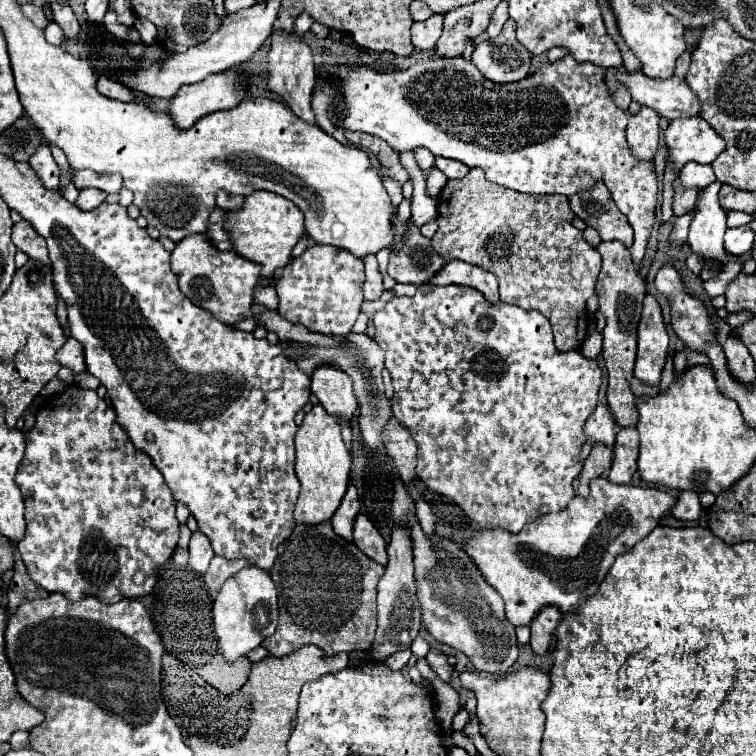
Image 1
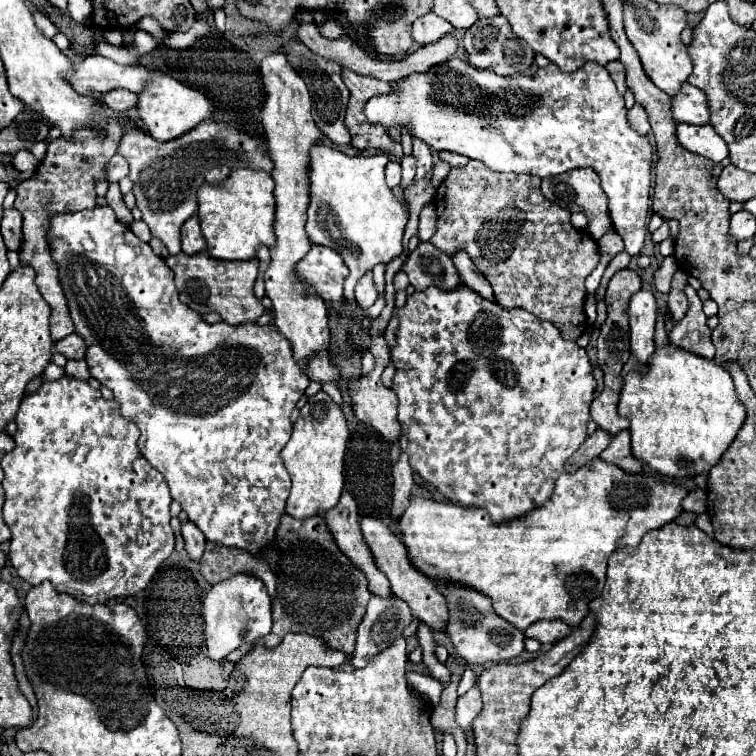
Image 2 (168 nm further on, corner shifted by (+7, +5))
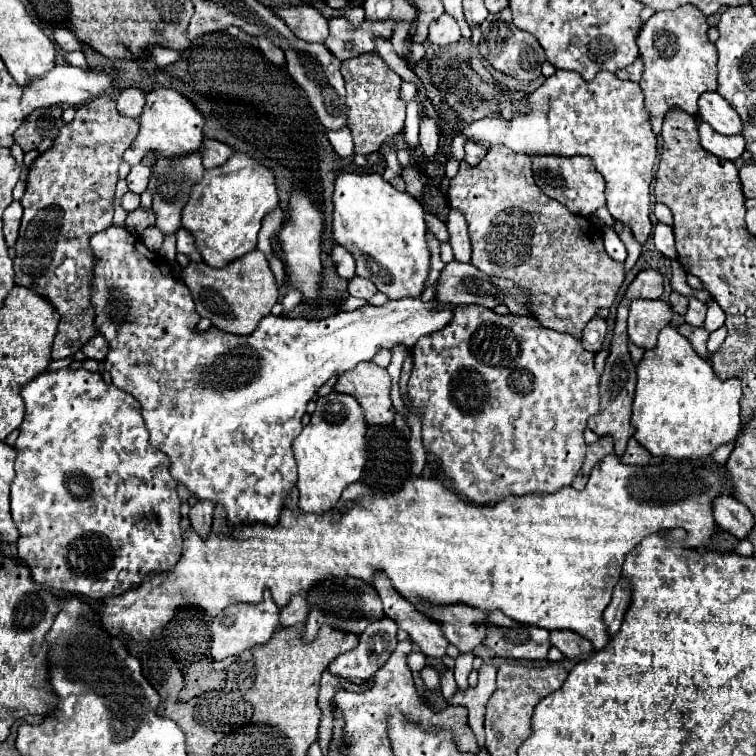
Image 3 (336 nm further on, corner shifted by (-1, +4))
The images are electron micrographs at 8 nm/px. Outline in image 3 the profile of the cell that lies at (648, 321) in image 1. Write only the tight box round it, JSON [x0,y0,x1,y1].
[628,299,672,349]

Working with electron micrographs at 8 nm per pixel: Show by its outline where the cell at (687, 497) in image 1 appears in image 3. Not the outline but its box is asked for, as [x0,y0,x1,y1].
[712,495,752,539]

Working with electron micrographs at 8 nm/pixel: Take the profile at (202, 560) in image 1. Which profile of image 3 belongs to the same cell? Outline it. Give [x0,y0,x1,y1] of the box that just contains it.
[190,503,212,539]

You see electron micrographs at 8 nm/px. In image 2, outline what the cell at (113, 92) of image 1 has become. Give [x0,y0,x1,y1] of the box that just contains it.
[102,88,138,112]

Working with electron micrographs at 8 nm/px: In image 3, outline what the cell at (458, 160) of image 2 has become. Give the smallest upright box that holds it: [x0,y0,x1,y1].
[464,143,486,165]

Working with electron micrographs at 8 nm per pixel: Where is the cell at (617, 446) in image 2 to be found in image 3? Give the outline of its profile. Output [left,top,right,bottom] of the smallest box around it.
[620,437,662,465]

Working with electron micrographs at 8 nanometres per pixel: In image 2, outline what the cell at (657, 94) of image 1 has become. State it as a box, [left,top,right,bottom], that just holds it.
[672,82,710,124]

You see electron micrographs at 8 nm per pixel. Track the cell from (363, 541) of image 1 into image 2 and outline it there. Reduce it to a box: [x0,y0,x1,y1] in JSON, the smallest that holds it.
[360,518,448,632]

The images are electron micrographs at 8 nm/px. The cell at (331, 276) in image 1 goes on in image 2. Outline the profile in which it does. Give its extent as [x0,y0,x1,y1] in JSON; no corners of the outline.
[296,244,348,308]

